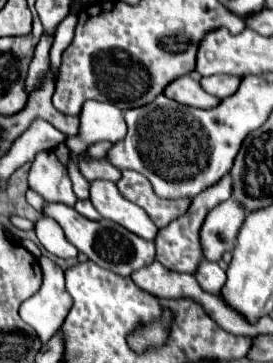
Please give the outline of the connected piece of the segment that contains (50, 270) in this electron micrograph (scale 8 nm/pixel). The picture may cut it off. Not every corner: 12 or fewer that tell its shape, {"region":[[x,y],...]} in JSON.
{"region":[[39,258],[41,288],[21,304],[45,342],[71,310],[63,270]]}

